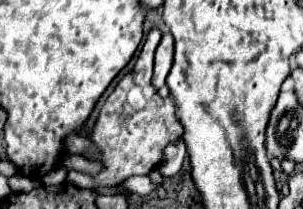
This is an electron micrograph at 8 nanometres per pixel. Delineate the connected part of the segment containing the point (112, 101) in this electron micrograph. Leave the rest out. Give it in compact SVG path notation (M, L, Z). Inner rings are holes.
M151 29L143 43L143 49L135 67L117 83L117 87L113 89L113 93L107 97L105 105L99 111L99 117L89 135L89 139L99 147L99 155L83 155L83 157L99 161L103 169L91 177L79 171L69 171L67 175L69 183L81 189L97 191L105 187L107 189L119 187L127 177L133 177L133 175L149 175L149 171L153 171L159 165L163 157L163 149L171 141L183 135L183 125L175 117L175 101L171 101L169 97L167 99L159 97L157 89L151 83L153 53L159 41L161 41L161 31ZM89 181L93 187L89 187Z

